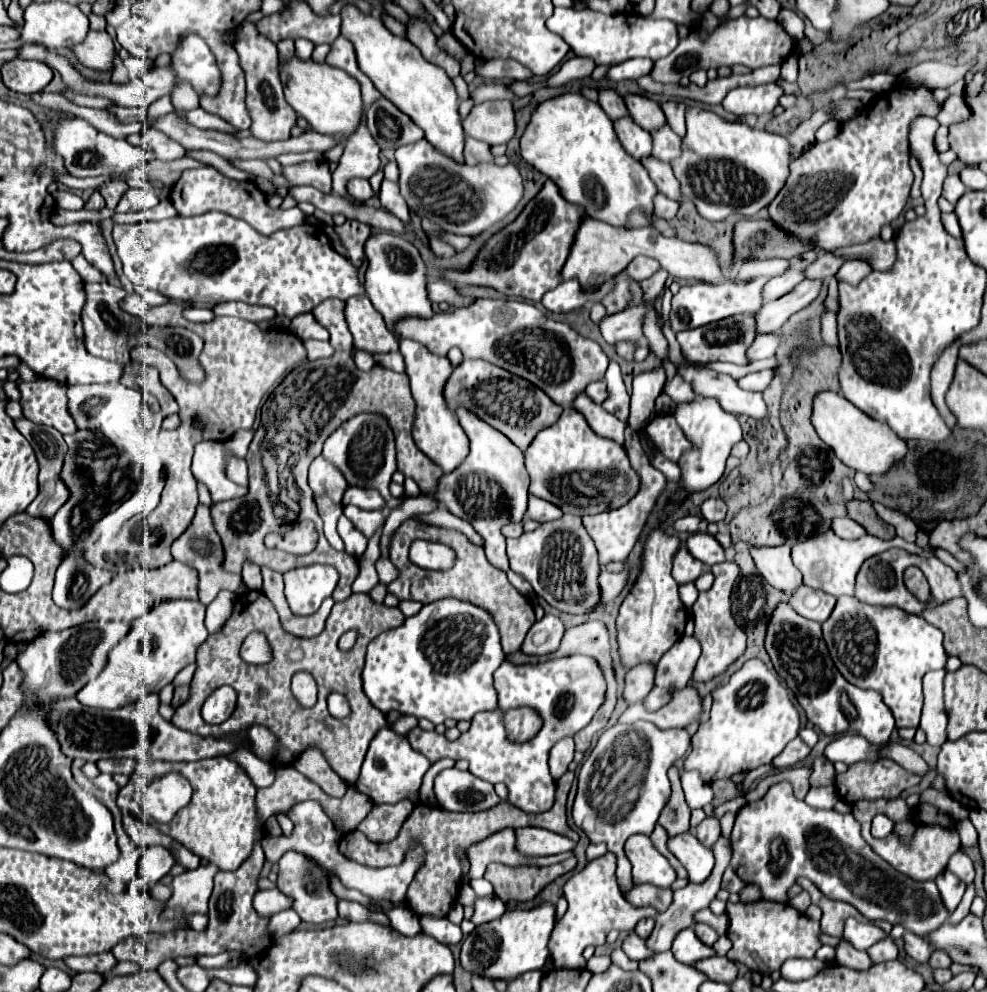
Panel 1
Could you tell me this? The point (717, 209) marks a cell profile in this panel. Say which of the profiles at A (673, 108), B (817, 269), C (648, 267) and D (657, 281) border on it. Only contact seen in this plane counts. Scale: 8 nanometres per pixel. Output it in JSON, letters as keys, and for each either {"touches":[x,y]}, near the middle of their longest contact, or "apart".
{"A":{"touches":[685,122]},"B":"apart","C":"apart","D":"apart"}

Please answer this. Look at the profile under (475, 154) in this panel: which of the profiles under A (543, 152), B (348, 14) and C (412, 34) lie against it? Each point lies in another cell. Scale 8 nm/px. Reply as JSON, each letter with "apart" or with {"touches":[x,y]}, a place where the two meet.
{"A":"apart","B":{"touches":[463,149]},"C":"apart"}

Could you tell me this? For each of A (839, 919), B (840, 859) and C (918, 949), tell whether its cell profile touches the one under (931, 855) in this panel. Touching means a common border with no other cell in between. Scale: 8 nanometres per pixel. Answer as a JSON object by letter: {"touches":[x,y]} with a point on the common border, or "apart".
{"A":"apart","B":{"touches":[897,869]},"C":"apart"}

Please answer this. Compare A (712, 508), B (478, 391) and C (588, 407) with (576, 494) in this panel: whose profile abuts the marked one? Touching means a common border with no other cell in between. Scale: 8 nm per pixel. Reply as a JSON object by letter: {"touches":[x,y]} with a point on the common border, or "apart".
{"A":"apart","B":{"touches":[543,429]},"C":{"touches":[593,429]}}

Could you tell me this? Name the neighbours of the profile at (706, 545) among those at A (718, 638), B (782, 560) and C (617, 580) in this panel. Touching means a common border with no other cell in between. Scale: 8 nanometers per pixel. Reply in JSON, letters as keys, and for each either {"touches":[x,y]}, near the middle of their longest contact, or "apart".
{"A":{"touches":[720,562]},"B":"apart","C":"apart"}

